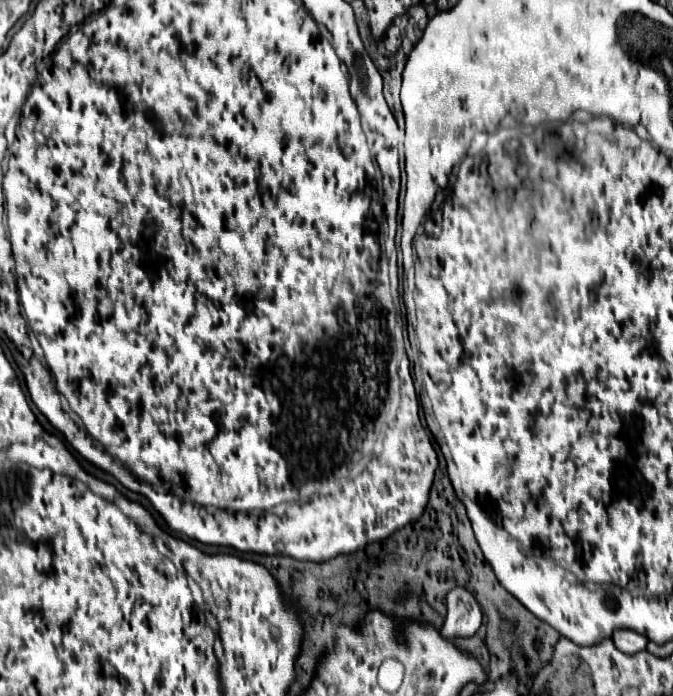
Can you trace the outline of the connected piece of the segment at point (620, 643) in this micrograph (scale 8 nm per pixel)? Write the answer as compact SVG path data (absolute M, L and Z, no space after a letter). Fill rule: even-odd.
M617 630L613 636L611 636L613 644L617 650L621 650L623 654L637 654L641 650L645 650L647 646L647 638L633 632L633 630Z

